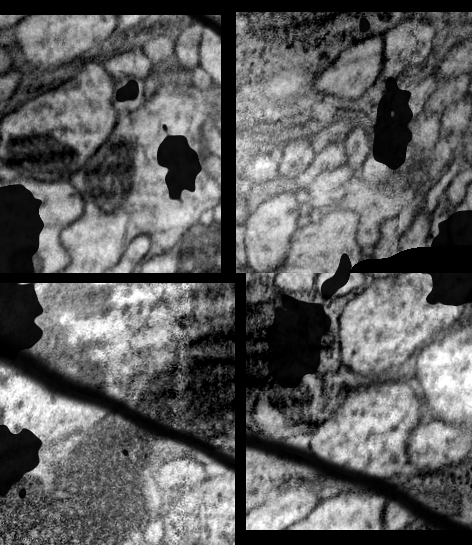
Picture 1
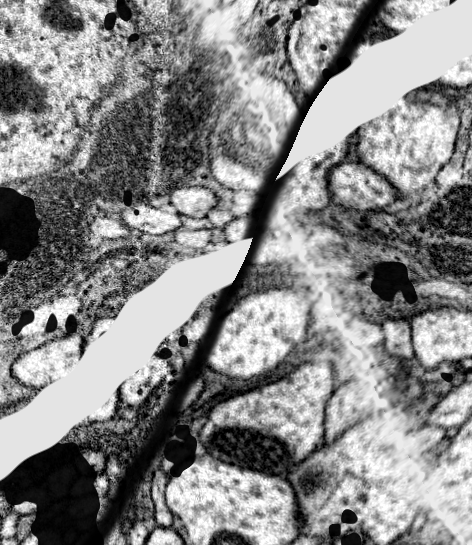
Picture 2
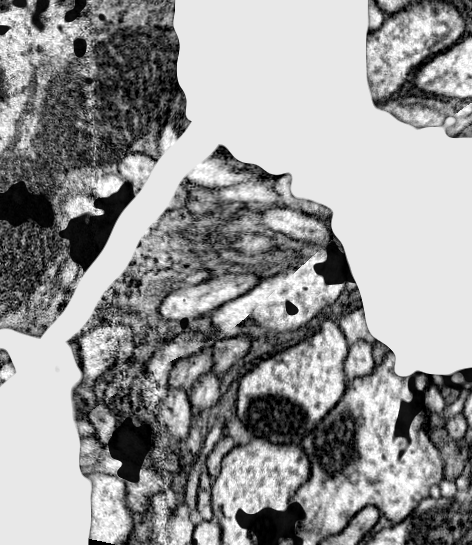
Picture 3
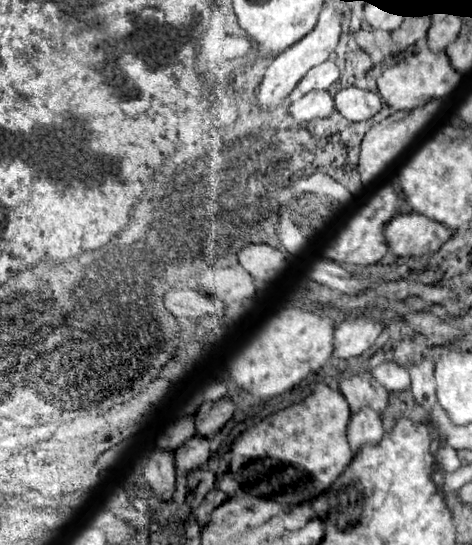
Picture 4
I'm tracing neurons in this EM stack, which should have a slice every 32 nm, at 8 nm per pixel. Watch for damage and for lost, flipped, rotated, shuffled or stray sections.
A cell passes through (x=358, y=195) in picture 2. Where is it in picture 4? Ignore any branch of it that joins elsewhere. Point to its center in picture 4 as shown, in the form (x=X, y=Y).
(x=410, y=237)

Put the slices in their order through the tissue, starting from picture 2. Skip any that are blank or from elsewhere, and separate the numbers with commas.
2, 4, 3, 1

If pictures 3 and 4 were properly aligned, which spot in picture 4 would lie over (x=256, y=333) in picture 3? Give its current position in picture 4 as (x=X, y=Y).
(x=243, y=392)

